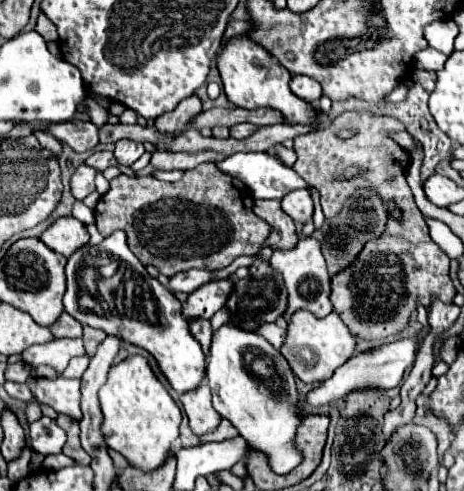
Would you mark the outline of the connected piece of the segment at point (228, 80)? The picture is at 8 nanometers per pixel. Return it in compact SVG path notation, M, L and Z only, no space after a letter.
M246 35L232 37L228 41L228 45L224 47L224 51L218 55L216 63L218 63L222 83L224 83L224 91L236 107L276 109L282 113L282 119L288 125L312 125L318 121L318 115L320 115L318 109L314 109L310 103L294 97L294 93L290 91L288 83L290 83L292 75L286 71L286 67L282 67L276 57L272 57L260 45L252 43Z

